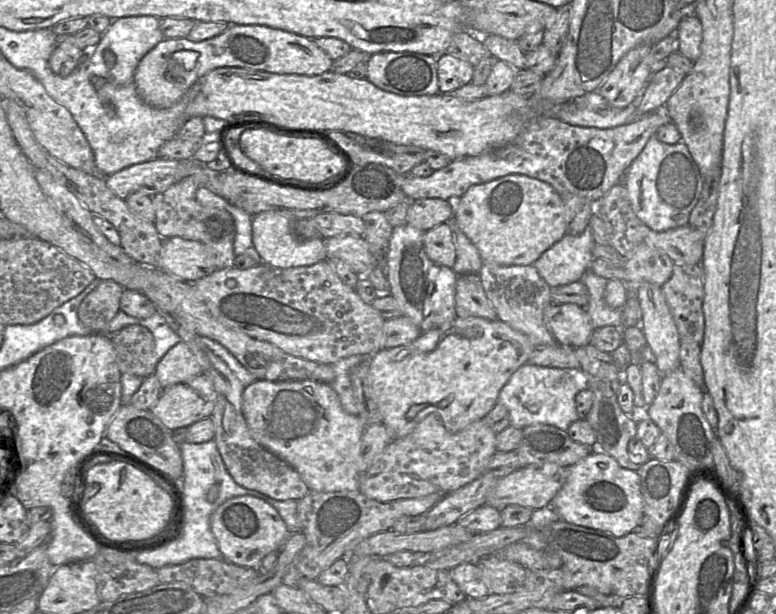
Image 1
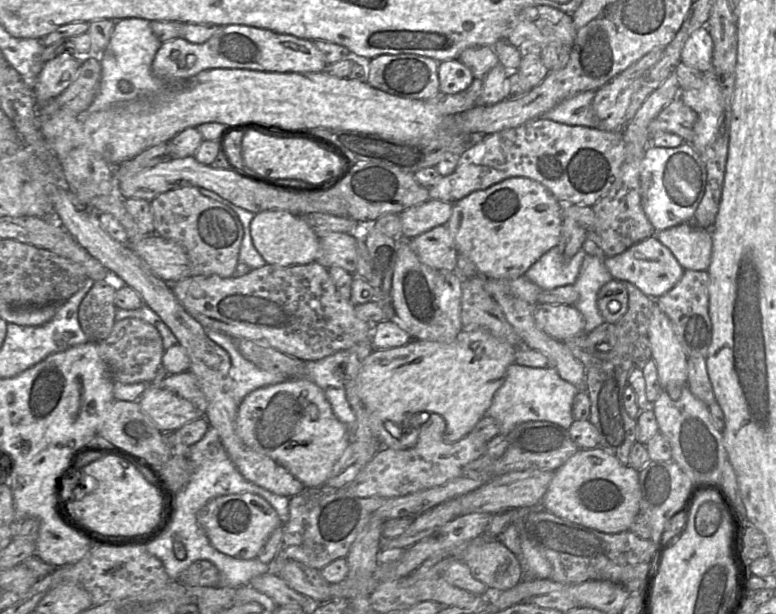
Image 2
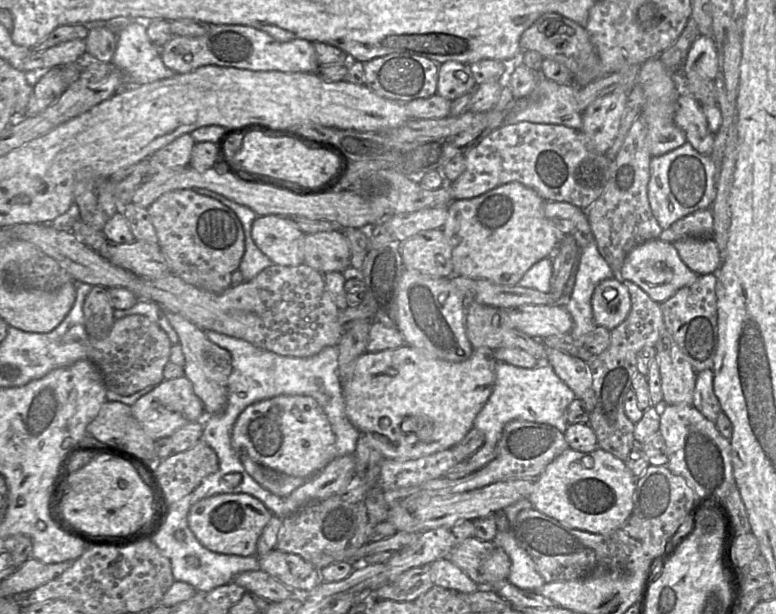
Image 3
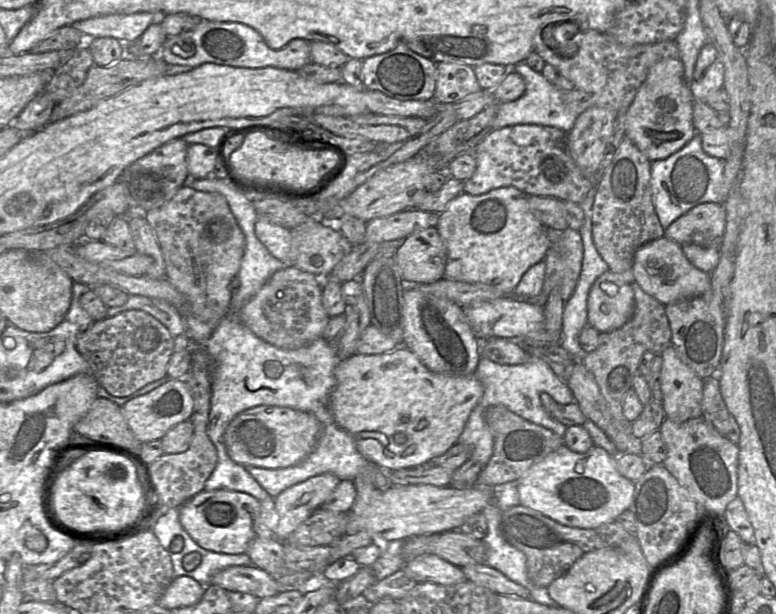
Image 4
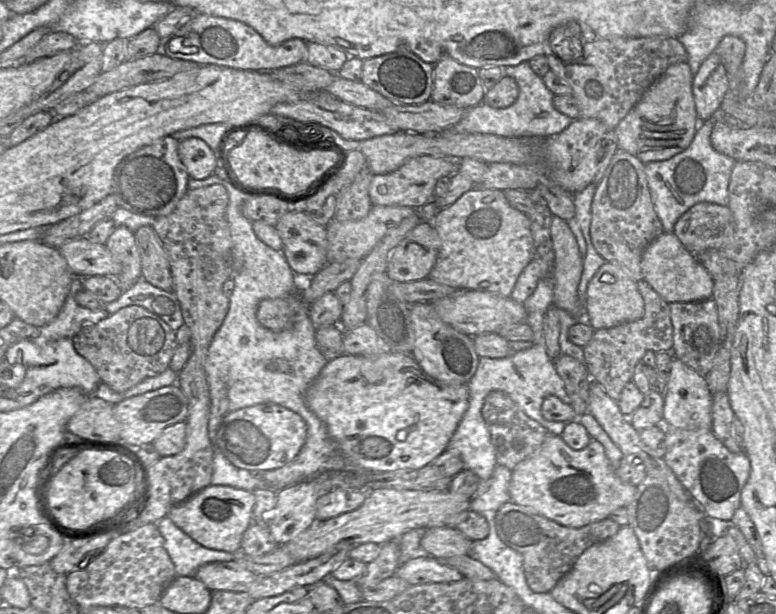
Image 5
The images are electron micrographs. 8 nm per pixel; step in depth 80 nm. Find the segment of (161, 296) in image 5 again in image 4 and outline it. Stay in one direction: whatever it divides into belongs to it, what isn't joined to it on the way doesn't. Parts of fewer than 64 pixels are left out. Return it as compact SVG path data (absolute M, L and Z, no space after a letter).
M130 295L127 302L122 306L108 307L107 316L116 316L121 312L131 309L142 310L152 315L158 319L175 338L187 332L185 320L177 308L169 302L158 298Z

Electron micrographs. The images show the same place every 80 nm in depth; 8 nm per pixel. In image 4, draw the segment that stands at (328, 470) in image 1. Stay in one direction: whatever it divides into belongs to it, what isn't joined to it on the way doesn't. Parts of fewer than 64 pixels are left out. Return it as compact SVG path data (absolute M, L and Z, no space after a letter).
M259 405L235 416L223 438L227 453L234 462L242 466L278 469L304 460L316 446L320 433L321 424L312 413L289 407Z

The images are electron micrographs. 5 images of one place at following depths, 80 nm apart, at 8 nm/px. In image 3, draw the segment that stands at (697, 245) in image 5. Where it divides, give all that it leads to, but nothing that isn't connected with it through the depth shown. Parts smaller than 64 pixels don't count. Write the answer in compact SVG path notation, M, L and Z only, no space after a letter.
M711 208L701 209L673 223L659 238L669 243L688 237L713 238L713 223Z

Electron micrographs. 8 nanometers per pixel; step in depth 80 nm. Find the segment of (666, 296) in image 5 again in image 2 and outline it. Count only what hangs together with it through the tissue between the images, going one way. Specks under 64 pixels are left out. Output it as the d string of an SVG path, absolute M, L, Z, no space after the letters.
M655 236L633 245L622 254L604 258L604 264L613 279L634 284L652 299L657 299L672 289L685 271L672 252Z

